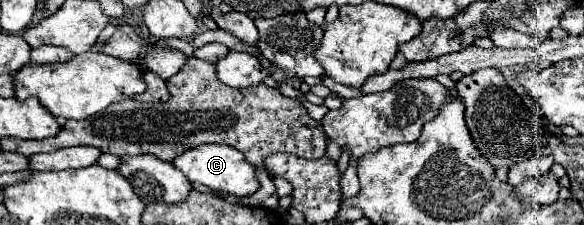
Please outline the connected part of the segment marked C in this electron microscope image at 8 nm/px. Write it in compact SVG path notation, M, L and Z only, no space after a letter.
M200 145L194 147L182 155L178 155L178 159L174 159L174 167L180 169L190 181L198 181L214 191L222 191L234 197L246 197L252 195L260 189L260 181L256 177L256 167L250 165L244 155L228 145Z

